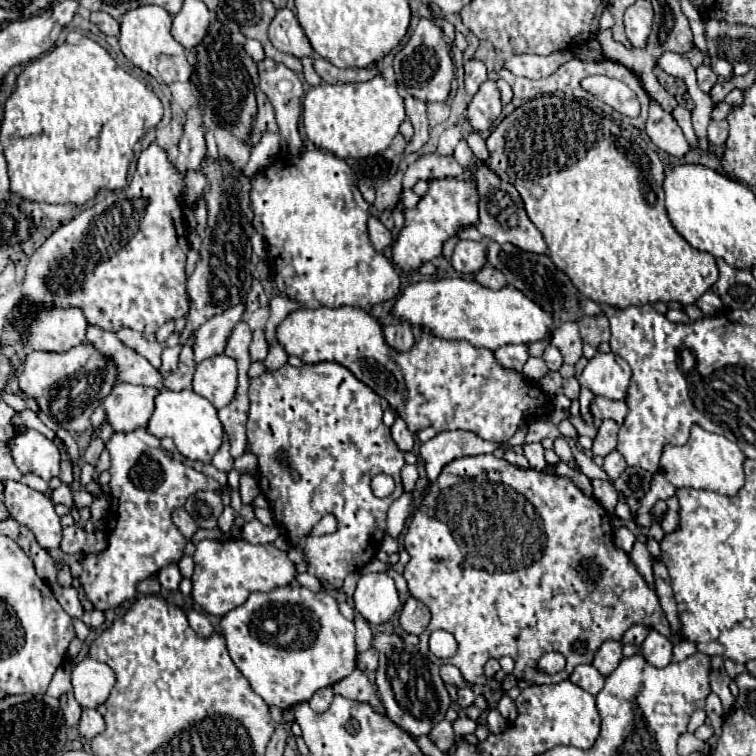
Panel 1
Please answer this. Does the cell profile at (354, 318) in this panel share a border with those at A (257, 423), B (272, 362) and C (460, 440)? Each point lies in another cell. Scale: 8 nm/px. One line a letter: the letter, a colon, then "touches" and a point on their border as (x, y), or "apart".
A: touches (352, 374)
B: touches (283, 348)
C: touches (473, 433)

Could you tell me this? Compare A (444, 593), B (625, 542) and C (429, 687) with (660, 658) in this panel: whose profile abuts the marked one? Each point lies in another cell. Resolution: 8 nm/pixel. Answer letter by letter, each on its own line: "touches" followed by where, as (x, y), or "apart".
A: touches (663, 635)
B: apart
C: apart

